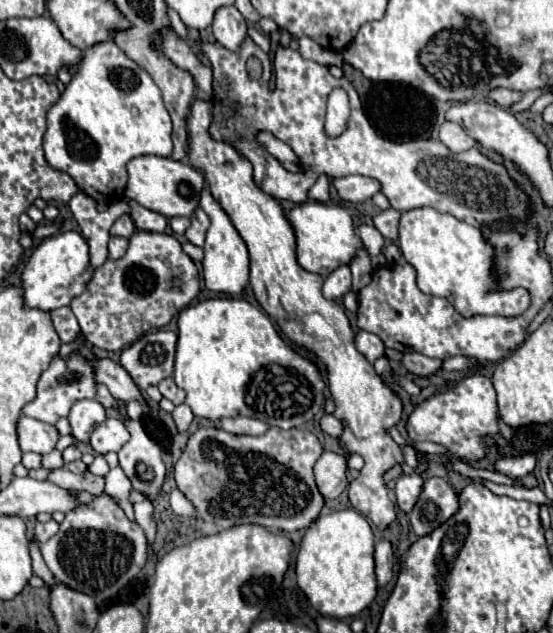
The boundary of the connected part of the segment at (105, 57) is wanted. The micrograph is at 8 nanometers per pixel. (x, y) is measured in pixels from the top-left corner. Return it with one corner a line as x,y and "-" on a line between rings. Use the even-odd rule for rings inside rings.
102,42
84,52
78,72
66,86
60,100
48,110
48,130
44,134
44,152
50,166
68,172
78,188
92,196
98,204
114,204
124,196
128,180
126,164
138,154
158,154
168,158
172,154
172,122
162,102
162,92
150,74
130,60
114,42

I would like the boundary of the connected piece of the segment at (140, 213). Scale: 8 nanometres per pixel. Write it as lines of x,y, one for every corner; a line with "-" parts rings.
124,196
124,200
130,204
130,216
132,216
132,220
134,220
134,224
136,224
138,230
164,232
164,228
166,228
168,222
166,222
166,218
164,218
162,214
152,212
152,210
140,206
138,202
134,202
134,200
130,200
130,198
126,198
126,196

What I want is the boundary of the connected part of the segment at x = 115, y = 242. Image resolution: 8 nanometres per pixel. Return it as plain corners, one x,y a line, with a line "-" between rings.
112,236
110,238
110,244
108,244
108,250
110,250
110,256
108,258
112,258
112,260
122,258
126,254
126,248
128,248
128,238

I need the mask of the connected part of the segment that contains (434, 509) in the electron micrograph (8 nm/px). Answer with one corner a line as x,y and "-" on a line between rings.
428,478
424,490
410,512
410,526
416,536
426,536
448,522
460,510
458,494
442,478

